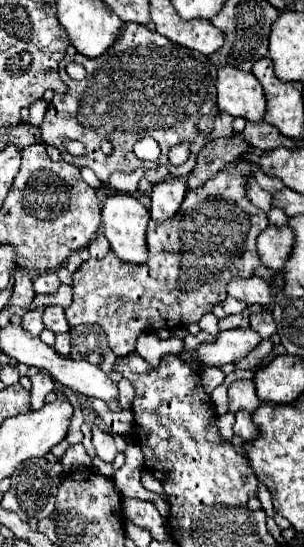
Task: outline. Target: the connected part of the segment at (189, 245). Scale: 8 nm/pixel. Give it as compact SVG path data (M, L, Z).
M236 161L232 165L228 165L224 171L220 171L214 179L206 181L202 187L198 189L192 189L188 191L178 215L174 215L172 219L164 221L164 223L156 223L156 221L150 221L148 225L148 261L144 265L132 265L132 263L126 263L126 261L120 261L112 251L104 257L104 259L90 259L86 263L80 265L80 269L74 273L74 281L72 281L72 289L74 289L74 299L72 299L72 305L66 307L66 319L70 323L70 327L76 327L76 325L100 325L102 331L106 333L108 337L108 345L110 349L116 353L116 355L128 355L136 349L136 337L144 331L160 331L160 329L168 329L168 331L174 331L174 329L180 329L182 325L190 325L190 323L198 323L200 317L204 313L210 313L212 307L220 301L224 301L228 297L226 293L226 285L230 279L234 277L250 277L252 271L260 265L260 259L258 259L258 253L256 253L256 237L268 227L268 217L264 211L260 211L256 205L252 205L252 201L246 197L246 189L244 189L244 183L246 183L246 177L252 173L252 167L250 163L246 161Z

